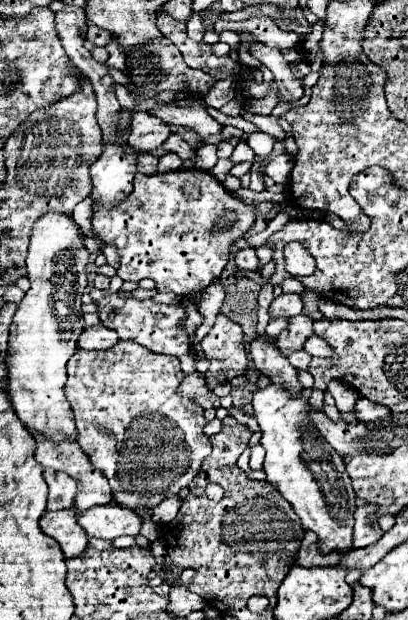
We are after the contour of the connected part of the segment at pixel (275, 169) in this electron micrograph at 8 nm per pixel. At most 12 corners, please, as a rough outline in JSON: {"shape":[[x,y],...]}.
{"shape":[[288,153],[272,157],[264,165],[264,175],[274,183],[286,183],[294,157]]}

